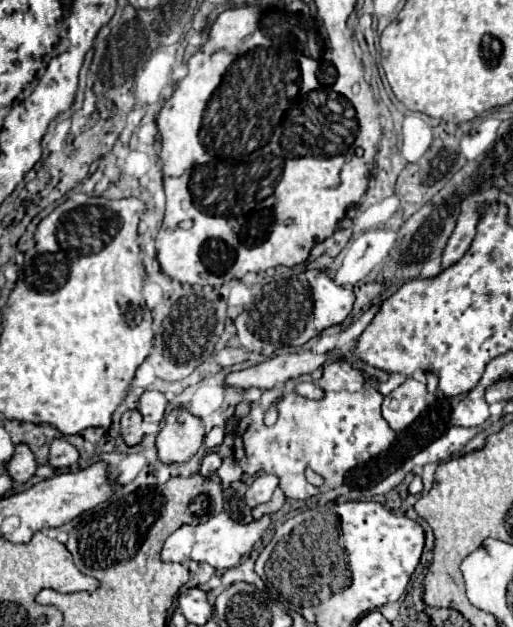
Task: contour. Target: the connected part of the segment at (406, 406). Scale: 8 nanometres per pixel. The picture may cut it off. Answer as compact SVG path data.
M407 378L399 388L383 398L383 418L399 432L407 428L427 406L427 388L423 382Z

